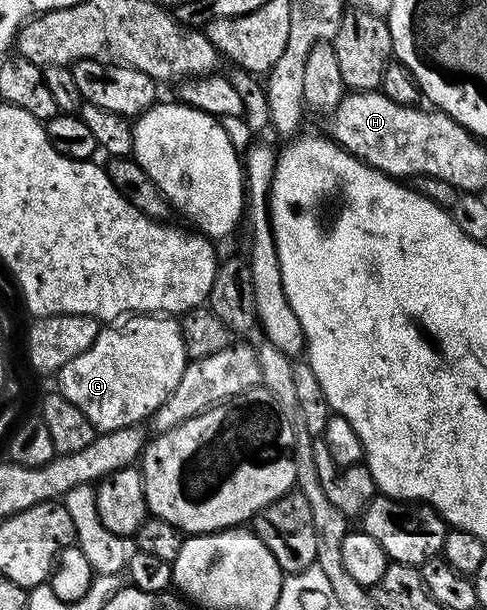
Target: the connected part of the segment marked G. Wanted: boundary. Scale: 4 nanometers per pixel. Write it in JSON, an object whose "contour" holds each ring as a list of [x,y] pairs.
{"contour":[[[133,315],[120,327],[102,328],[99,339],[95,339],[92,347],[87,351],[83,351],[83,355],[79,355],[79,359],[71,359],[71,363],[67,363],[67,367],[61,369],[59,374],[59,380],[61,380],[59,392],[62,397],[67,399],[67,403],[75,403],[75,407],[79,407],[79,411],[83,411],[83,415],[87,415],[87,419],[91,419],[93,426],[101,433],[114,433],[120,429],[131,429],[148,422],[153,414],[159,411],[159,407],[163,407],[163,403],[167,403],[167,399],[171,399],[175,387],[179,387],[179,379],[183,379],[185,369],[189,366],[190,360],[189,353],[185,350],[185,344],[183,343],[180,320],[174,319],[169,315]]]}

